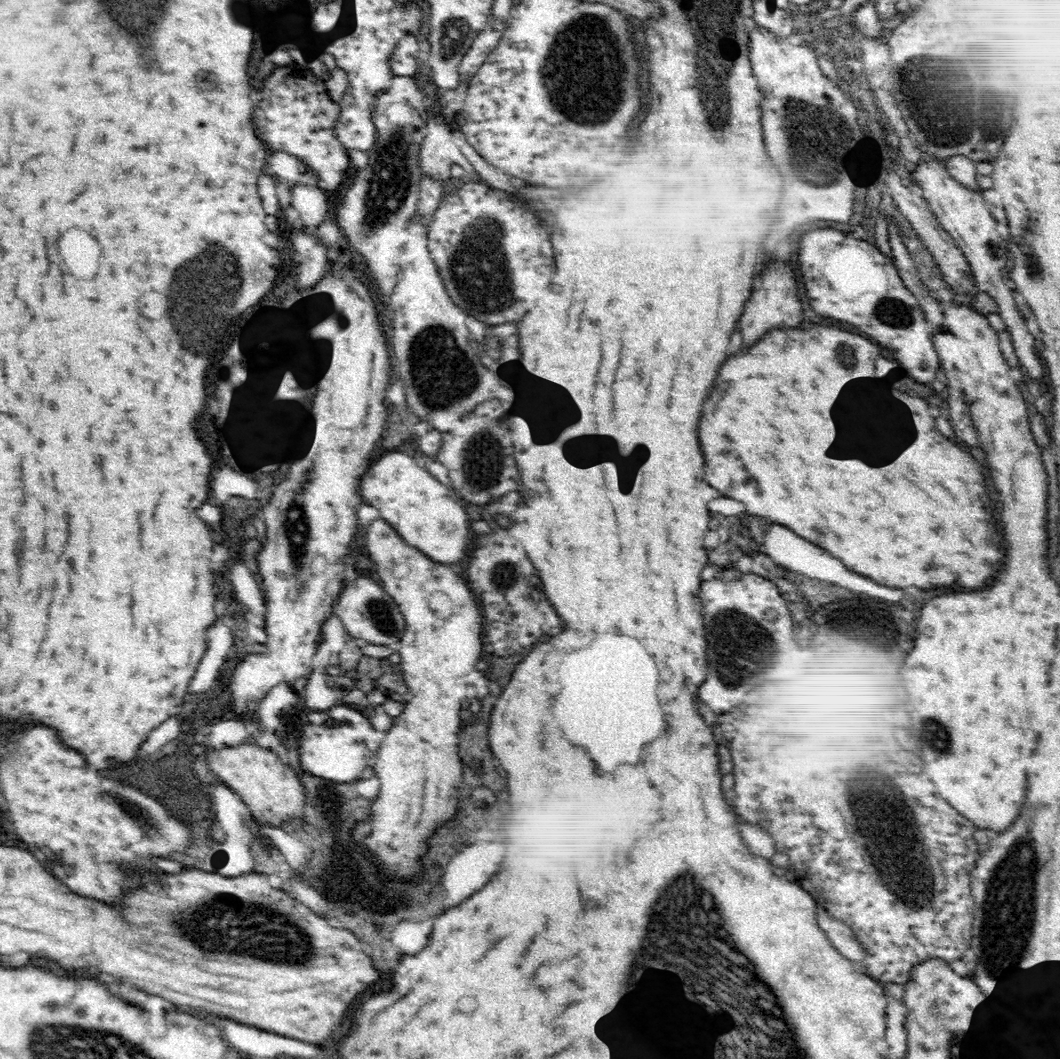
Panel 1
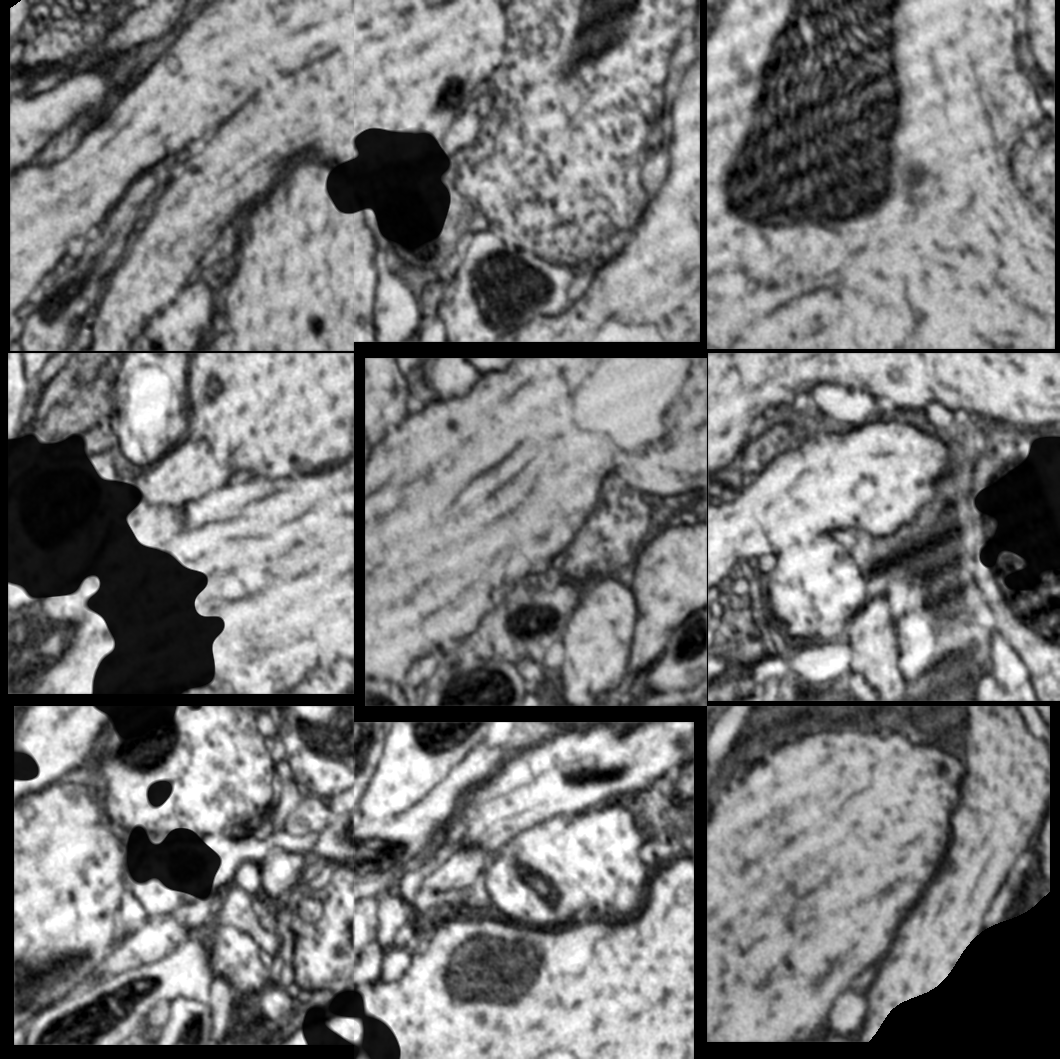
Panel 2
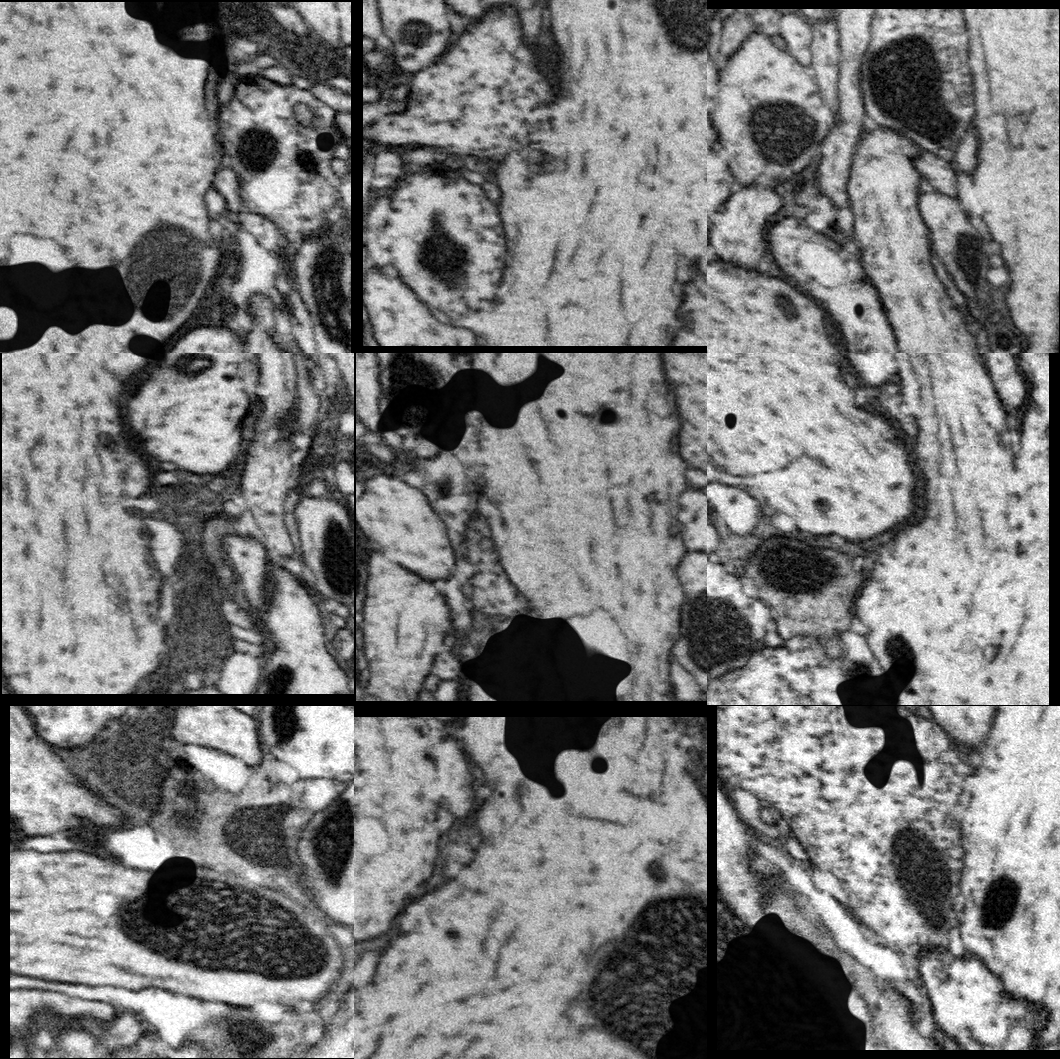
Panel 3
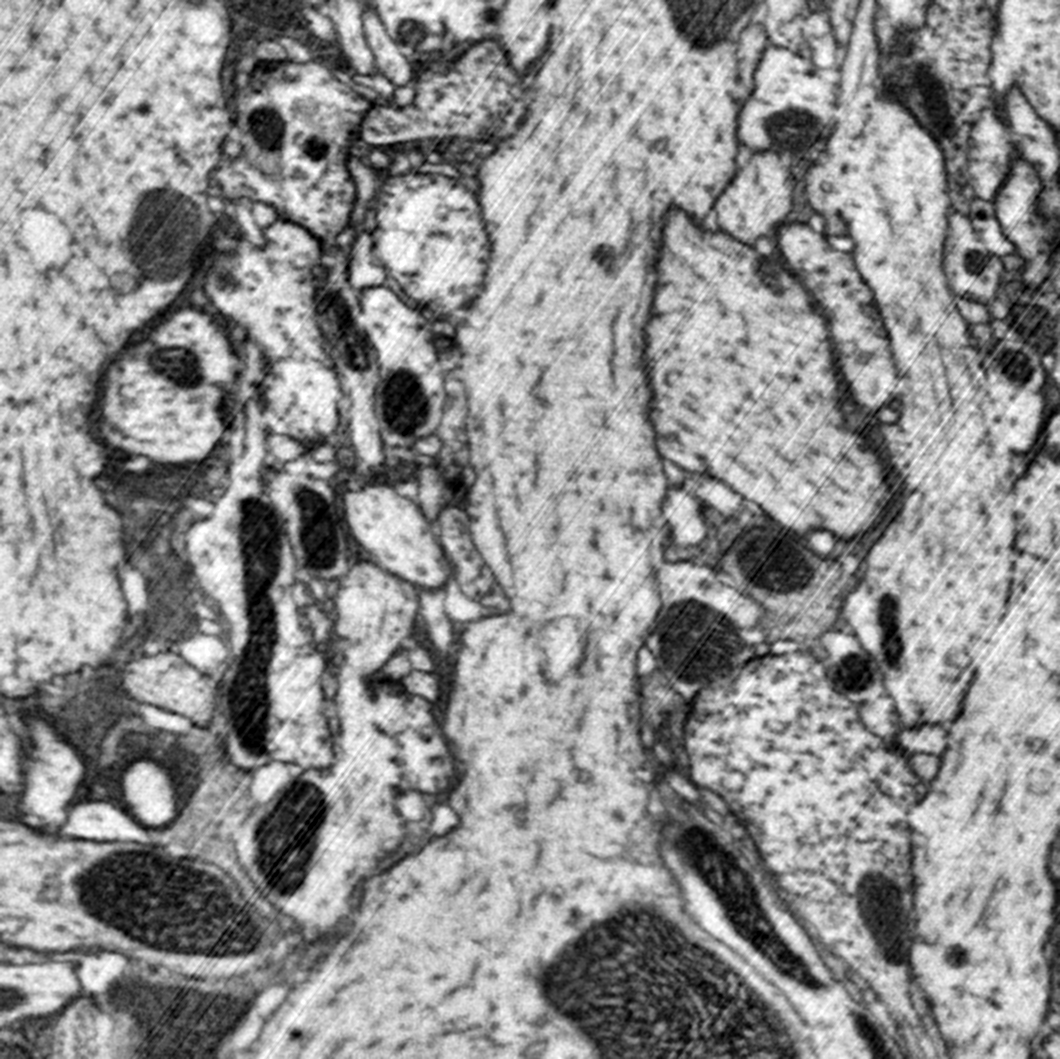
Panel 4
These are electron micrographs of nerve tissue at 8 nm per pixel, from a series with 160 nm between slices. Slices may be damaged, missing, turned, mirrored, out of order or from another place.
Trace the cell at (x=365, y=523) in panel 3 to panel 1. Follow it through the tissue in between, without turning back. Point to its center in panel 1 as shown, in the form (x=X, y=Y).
(x=429, y=516)

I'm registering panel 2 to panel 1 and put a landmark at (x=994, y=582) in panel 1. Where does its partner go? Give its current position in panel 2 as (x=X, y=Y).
(x=320, y=114)

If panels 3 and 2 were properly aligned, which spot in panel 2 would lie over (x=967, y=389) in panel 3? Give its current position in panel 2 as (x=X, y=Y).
(x=186, y=217)

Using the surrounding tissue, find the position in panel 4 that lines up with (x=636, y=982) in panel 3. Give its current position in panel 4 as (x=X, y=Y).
(x=614, y=976)

